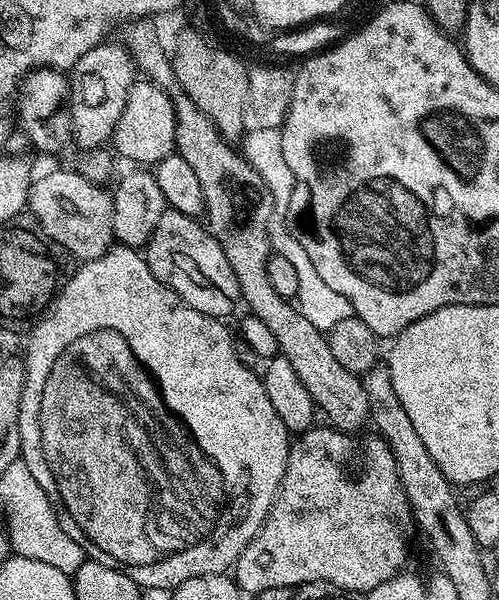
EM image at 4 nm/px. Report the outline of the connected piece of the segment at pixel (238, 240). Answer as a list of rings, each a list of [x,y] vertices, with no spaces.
[[[143,18],[125,25],[126,40],[124,47],[134,58],[137,71],[147,80],[159,84],[172,98],[176,114],[177,155],[192,166],[196,179],[200,181],[200,190],[204,190],[205,223],[210,233],[220,242],[236,282],[240,282],[243,305],[247,304],[249,315],[260,318],[272,334],[276,334],[278,351],[292,362],[300,382],[312,394],[314,407],[327,416],[329,427],[351,434],[365,429],[369,421],[368,394],[365,392],[363,377],[356,372],[344,370],[340,362],[332,355],[330,341],[319,328],[312,326],[308,318],[298,311],[291,301],[285,300],[276,290],[272,290],[272,281],[268,278],[268,258],[272,255],[268,222],[272,222],[274,193],[260,178],[260,174],[245,159],[242,152],[231,141],[223,138],[216,126],[204,114],[174,78],[174,65],[168,52],[161,48],[156,40],[156,31],[151,21]]]

